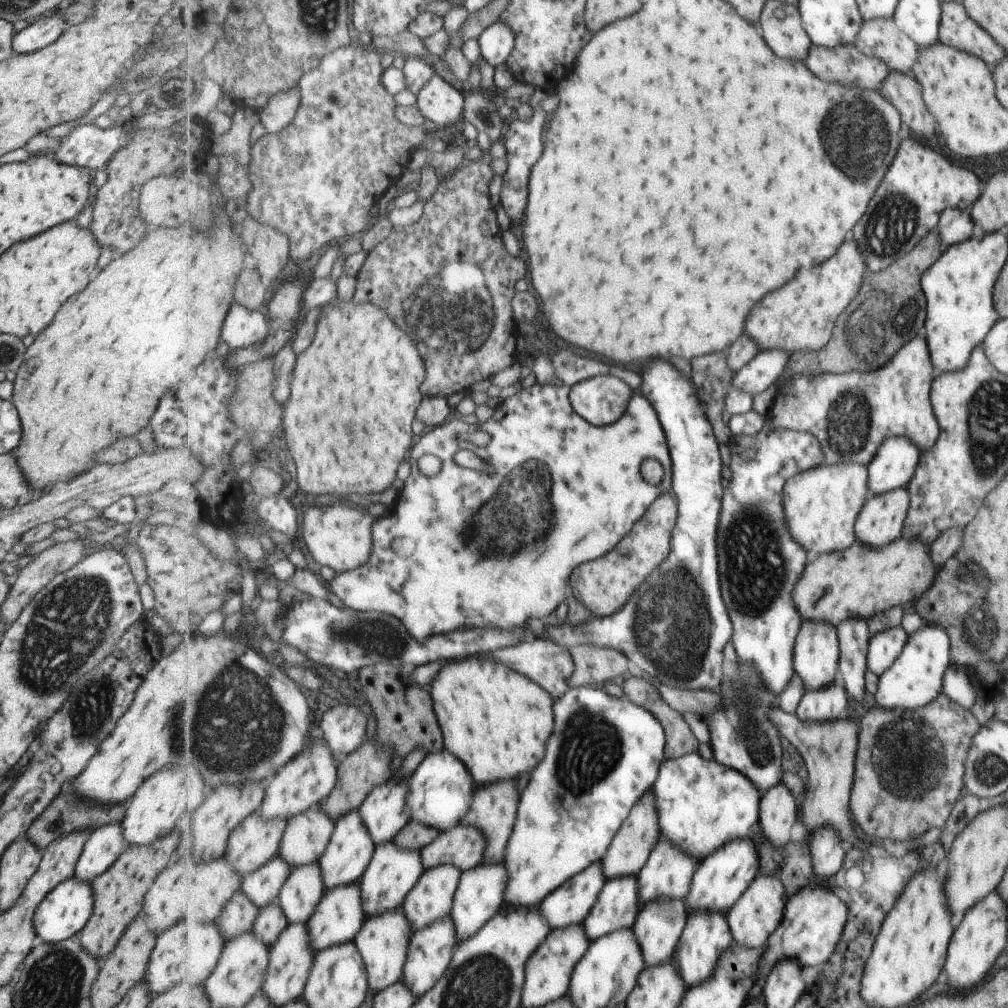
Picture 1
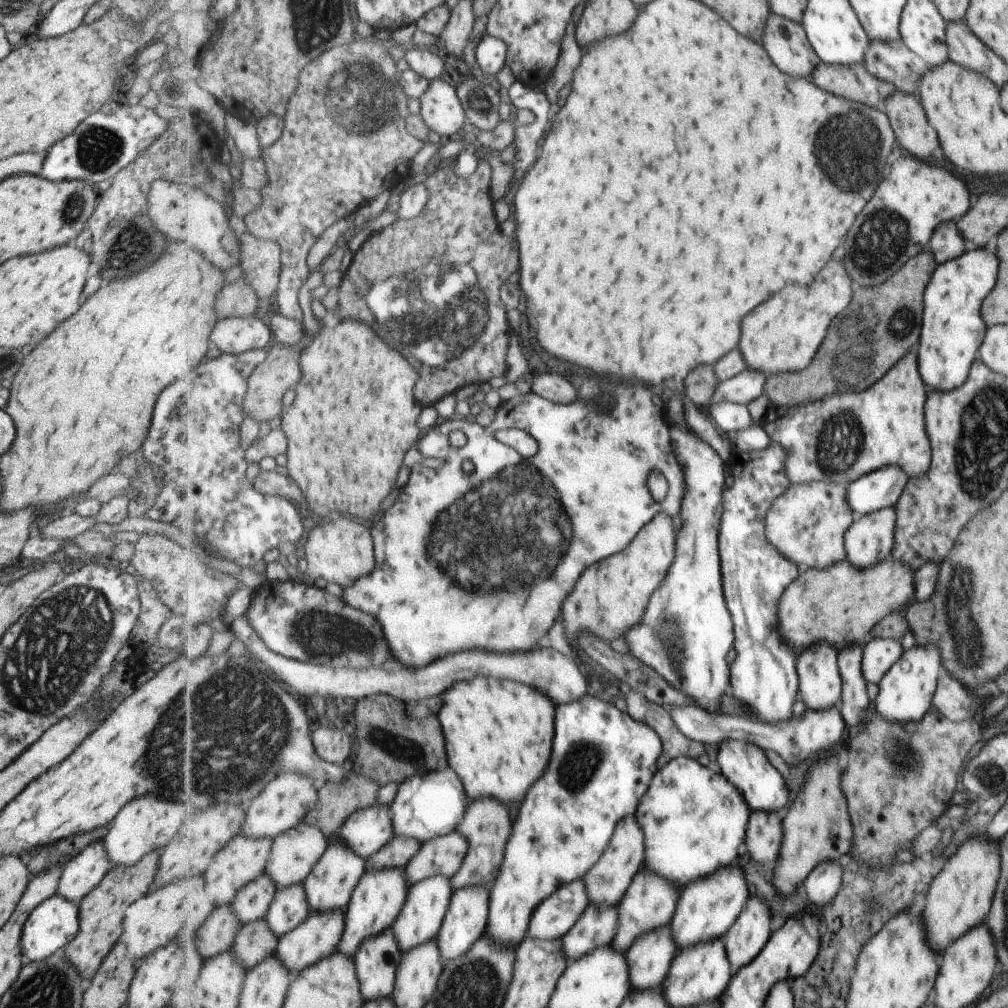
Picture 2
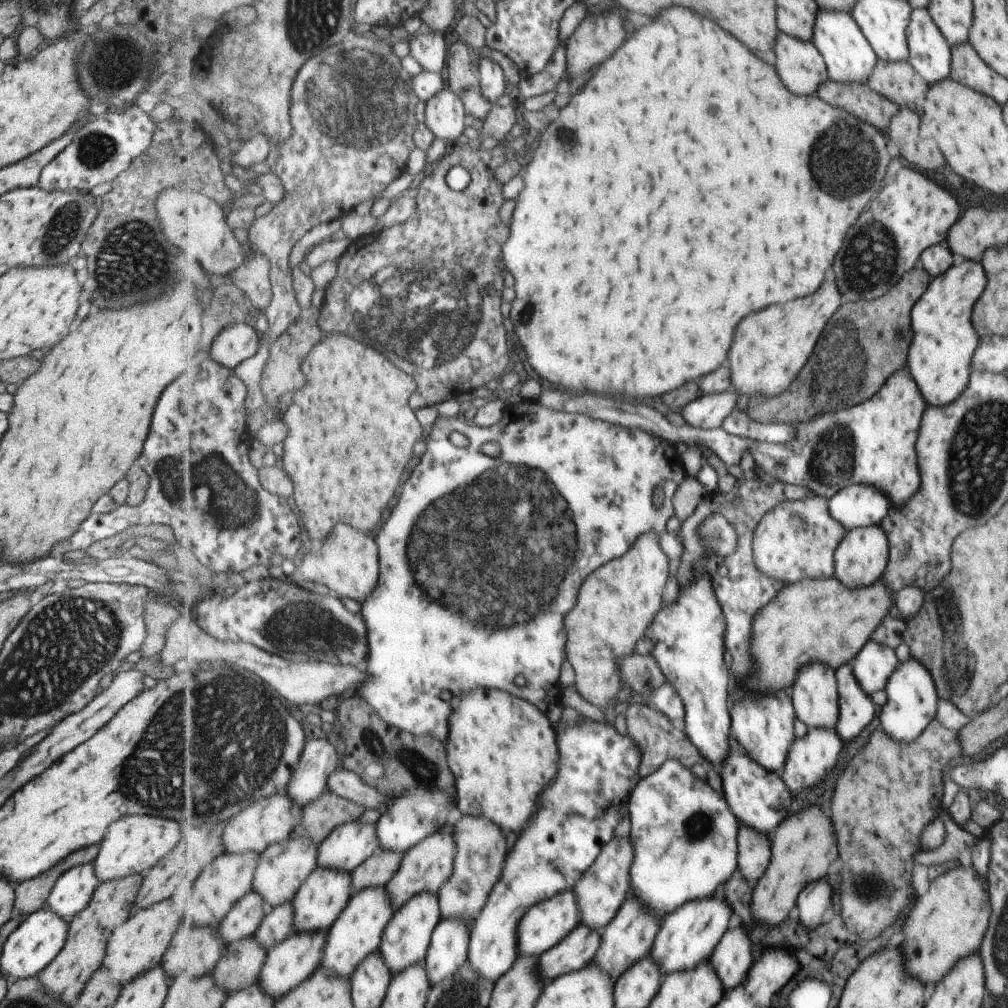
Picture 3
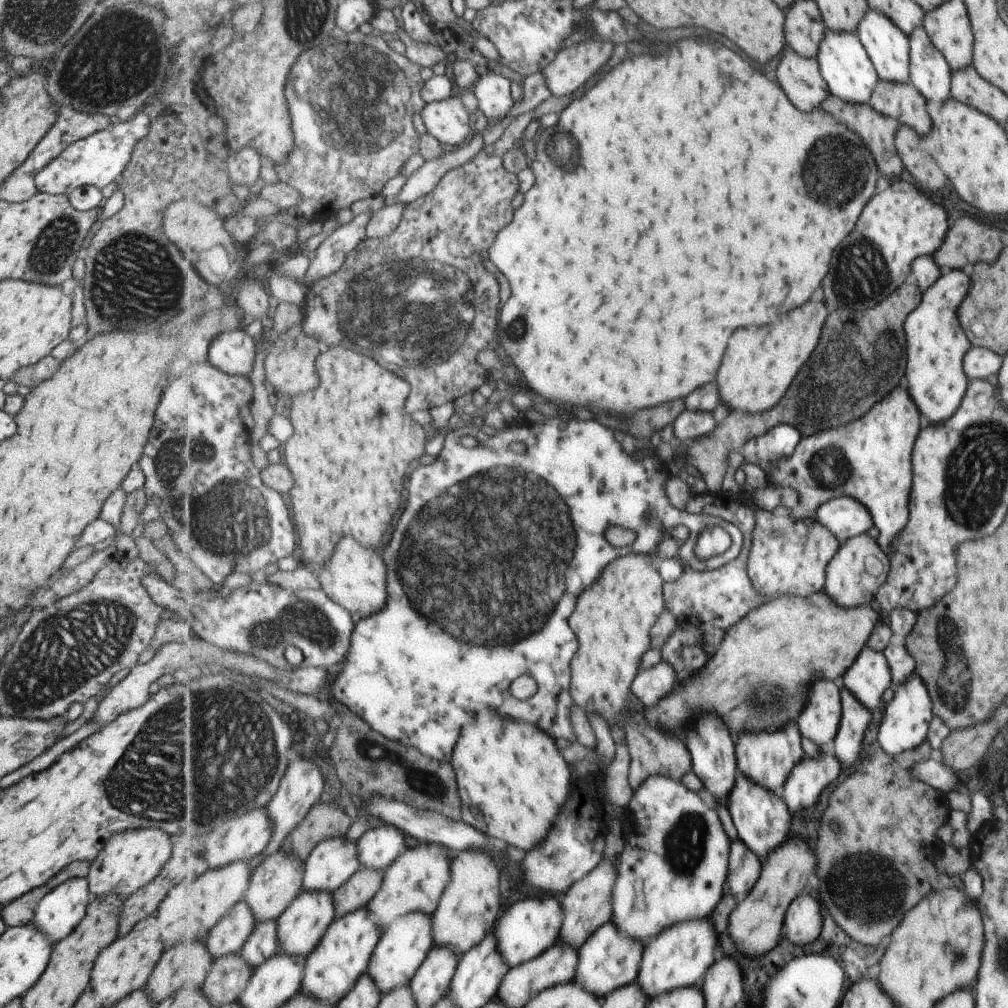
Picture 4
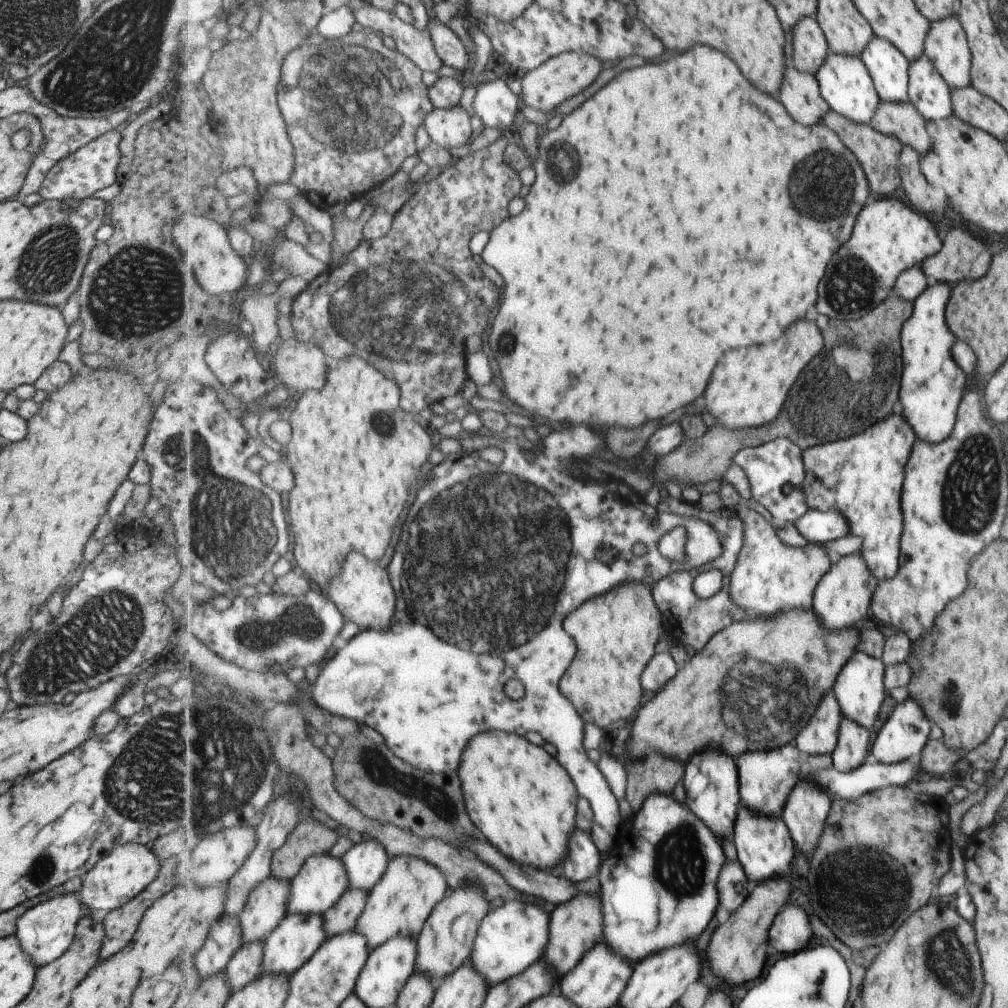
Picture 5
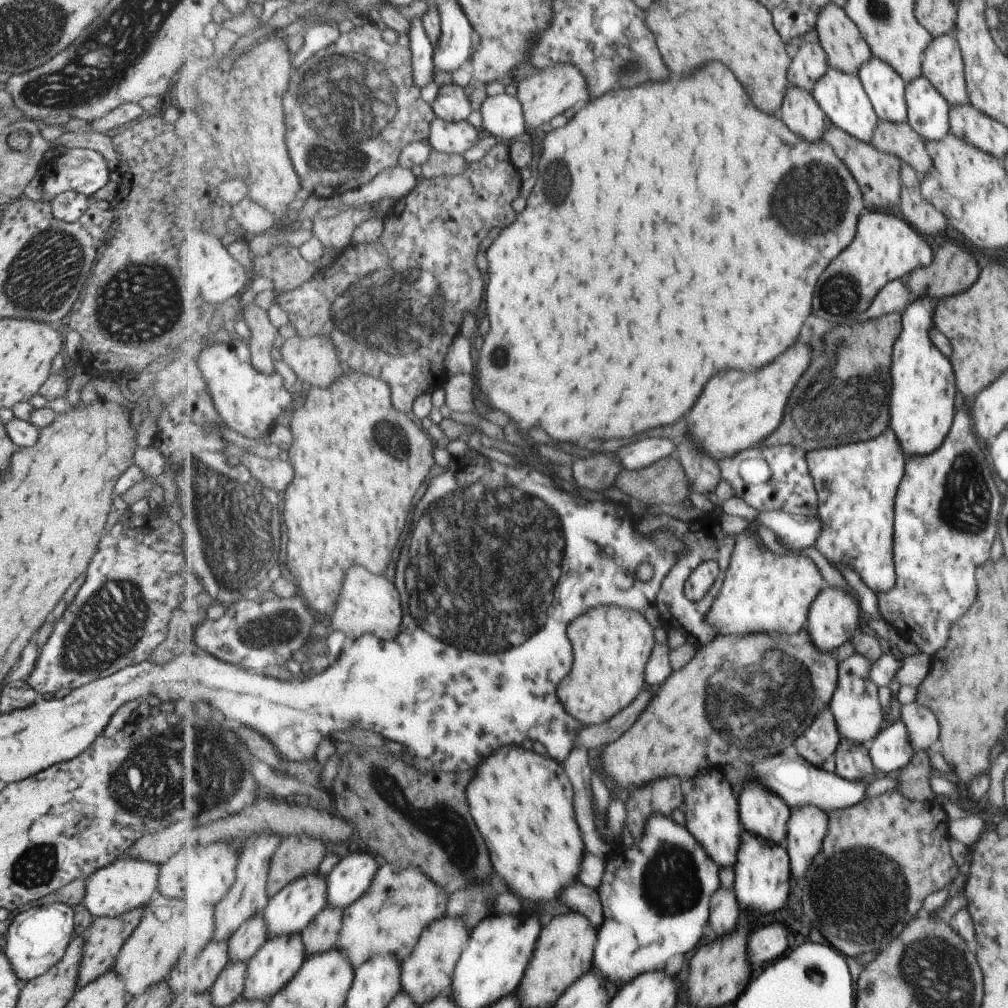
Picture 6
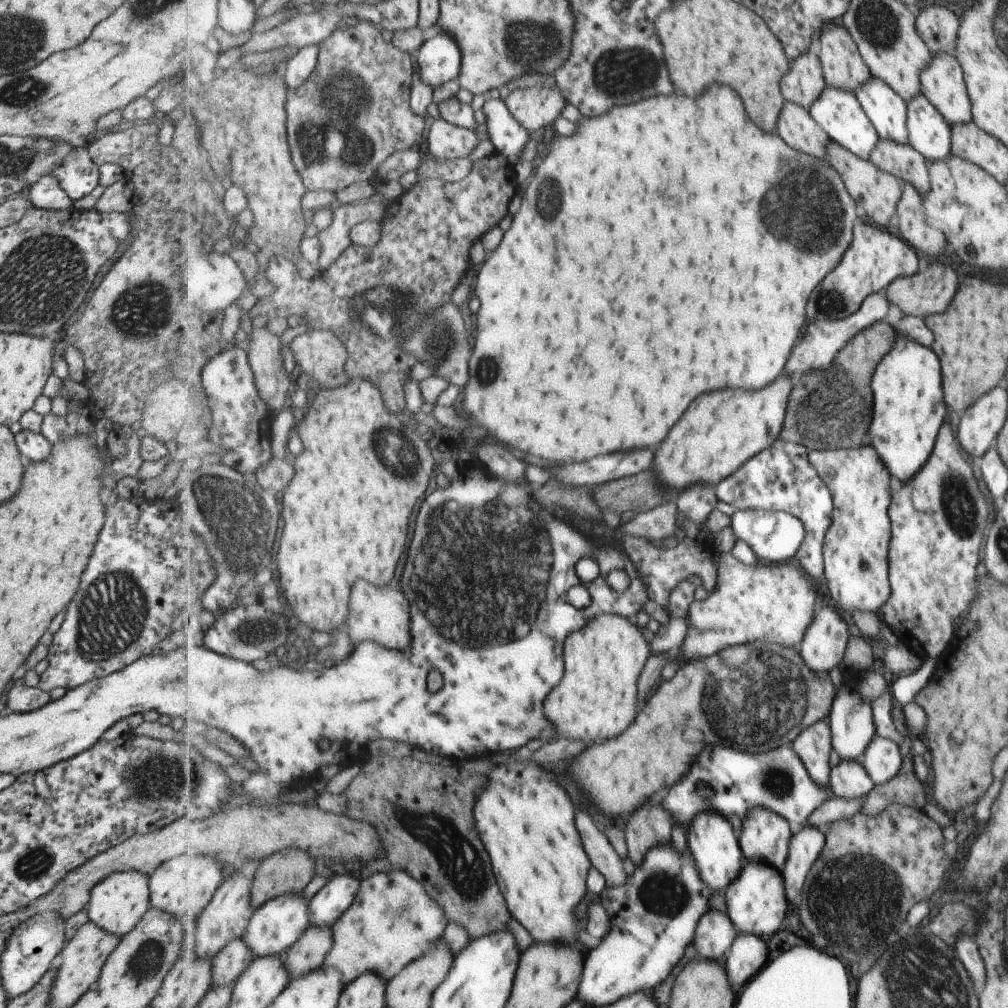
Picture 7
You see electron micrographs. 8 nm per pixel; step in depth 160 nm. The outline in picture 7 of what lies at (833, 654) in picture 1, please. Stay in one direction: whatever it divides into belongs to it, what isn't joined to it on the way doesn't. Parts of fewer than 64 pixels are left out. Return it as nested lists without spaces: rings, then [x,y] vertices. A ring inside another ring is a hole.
[[[816,722],[794,740],[793,747],[806,764],[813,780],[822,787],[829,788],[832,771],[829,758],[831,750],[835,749],[830,724]]]

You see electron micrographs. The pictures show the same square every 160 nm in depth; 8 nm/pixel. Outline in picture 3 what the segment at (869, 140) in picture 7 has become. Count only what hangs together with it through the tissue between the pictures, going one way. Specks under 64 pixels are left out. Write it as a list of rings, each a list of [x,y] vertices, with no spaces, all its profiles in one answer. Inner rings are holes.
[[[821,9],[818,12],[812,43],[822,52],[828,66],[829,79],[839,83],[865,83],[873,72],[877,54],[847,11]]]

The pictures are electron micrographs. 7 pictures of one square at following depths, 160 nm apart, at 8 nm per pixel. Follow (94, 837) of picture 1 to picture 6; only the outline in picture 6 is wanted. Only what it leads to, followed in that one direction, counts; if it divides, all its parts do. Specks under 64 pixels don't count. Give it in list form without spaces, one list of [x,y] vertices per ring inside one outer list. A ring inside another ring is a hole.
[[[63,903],[32,904],[11,916],[8,931],[4,936],[5,944],[2,952],[22,984],[42,975],[63,956],[66,946],[75,936],[73,912],[72,907]]]

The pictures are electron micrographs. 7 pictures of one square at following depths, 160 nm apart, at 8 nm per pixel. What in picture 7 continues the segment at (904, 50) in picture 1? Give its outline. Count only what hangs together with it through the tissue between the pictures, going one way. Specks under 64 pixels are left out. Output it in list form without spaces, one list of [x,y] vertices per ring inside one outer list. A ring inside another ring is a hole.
[[[878,139],[875,148],[870,152],[869,160],[882,171],[914,186],[920,196],[929,190],[927,160],[908,142]]]

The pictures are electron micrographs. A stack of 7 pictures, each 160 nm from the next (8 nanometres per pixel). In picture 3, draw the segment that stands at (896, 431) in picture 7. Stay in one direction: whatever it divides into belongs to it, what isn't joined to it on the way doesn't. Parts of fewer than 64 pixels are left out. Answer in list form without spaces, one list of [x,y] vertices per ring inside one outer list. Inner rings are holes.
[[[955,259],[943,274],[931,278],[930,283],[931,288],[926,288],[927,296],[910,311],[913,338],[907,368],[926,404],[943,407],[953,403],[966,390],[969,360],[977,344],[970,318],[973,304],[985,288],[985,272],[979,262]]]

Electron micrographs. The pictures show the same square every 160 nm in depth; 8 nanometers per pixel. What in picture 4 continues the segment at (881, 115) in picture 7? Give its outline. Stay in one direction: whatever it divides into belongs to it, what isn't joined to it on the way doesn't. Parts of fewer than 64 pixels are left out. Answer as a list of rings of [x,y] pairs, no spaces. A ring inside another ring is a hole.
[[[868,8],[856,33],[879,79],[892,83],[907,82],[907,34],[886,13]]]

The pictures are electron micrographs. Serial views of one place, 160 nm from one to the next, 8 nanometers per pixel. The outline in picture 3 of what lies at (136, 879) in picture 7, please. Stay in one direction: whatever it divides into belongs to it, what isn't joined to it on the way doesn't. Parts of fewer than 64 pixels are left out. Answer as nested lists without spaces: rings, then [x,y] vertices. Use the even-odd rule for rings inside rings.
[[[153,815],[121,816],[115,824],[109,824],[105,836],[98,842],[98,851],[92,862],[95,876],[101,881],[147,872],[177,844],[179,826],[175,820]]]

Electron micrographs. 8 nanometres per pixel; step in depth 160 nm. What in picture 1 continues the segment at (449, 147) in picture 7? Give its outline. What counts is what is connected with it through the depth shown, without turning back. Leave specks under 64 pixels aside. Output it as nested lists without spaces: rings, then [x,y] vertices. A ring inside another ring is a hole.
[[[435,74],[417,95],[417,105],[440,130],[450,129],[451,126],[459,125],[459,120],[464,117],[466,92],[453,88]]]

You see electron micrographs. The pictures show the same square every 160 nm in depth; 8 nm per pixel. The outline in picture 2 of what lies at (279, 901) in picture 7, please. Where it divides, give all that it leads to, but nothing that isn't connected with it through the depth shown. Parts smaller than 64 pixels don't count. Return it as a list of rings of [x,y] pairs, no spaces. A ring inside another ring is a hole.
[[[375,803],[355,811],[337,834],[359,856],[371,858],[396,836],[391,805]]]

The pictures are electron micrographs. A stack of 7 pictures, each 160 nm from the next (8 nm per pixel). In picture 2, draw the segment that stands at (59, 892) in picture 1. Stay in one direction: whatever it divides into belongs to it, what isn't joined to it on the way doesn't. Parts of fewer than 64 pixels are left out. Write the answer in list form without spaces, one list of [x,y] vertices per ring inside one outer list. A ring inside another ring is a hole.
[[[51,895],[39,903],[26,918],[20,936],[20,951],[24,961],[38,961],[51,956],[53,952],[63,950],[64,946],[79,930],[78,907],[75,903]]]

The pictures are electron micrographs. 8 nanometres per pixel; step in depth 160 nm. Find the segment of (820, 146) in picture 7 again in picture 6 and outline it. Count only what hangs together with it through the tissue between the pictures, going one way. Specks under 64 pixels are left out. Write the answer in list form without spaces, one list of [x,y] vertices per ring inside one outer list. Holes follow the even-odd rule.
[[[791,86],[781,108],[781,116],[794,133],[808,141],[824,138],[830,120],[810,90]]]

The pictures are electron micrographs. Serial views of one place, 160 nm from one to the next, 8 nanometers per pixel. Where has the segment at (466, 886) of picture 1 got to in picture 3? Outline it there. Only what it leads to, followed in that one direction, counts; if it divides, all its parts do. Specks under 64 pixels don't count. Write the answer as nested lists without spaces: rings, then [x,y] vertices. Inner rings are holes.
[[[442,919],[438,924],[425,960],[432,986],[469,962],[472,928],[465,919]]]

